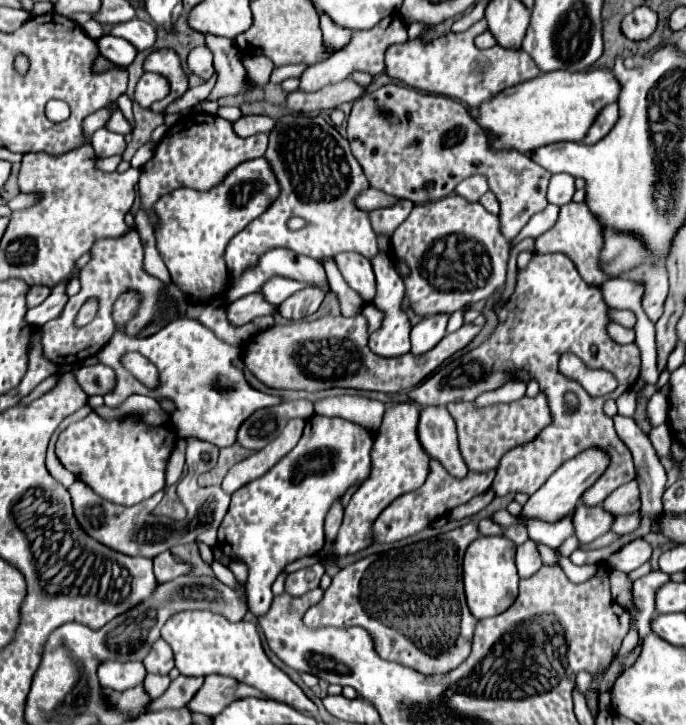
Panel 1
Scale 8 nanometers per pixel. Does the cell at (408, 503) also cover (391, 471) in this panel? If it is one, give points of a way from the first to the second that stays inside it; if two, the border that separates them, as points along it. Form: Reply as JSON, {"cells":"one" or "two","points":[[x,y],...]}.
{"cells":"two","points":[[374,523],[379,514],[395,498],[407,494],[407,492],[417,490],[417,488],[420,488],[425,483],[429,473],[430,459]]}

